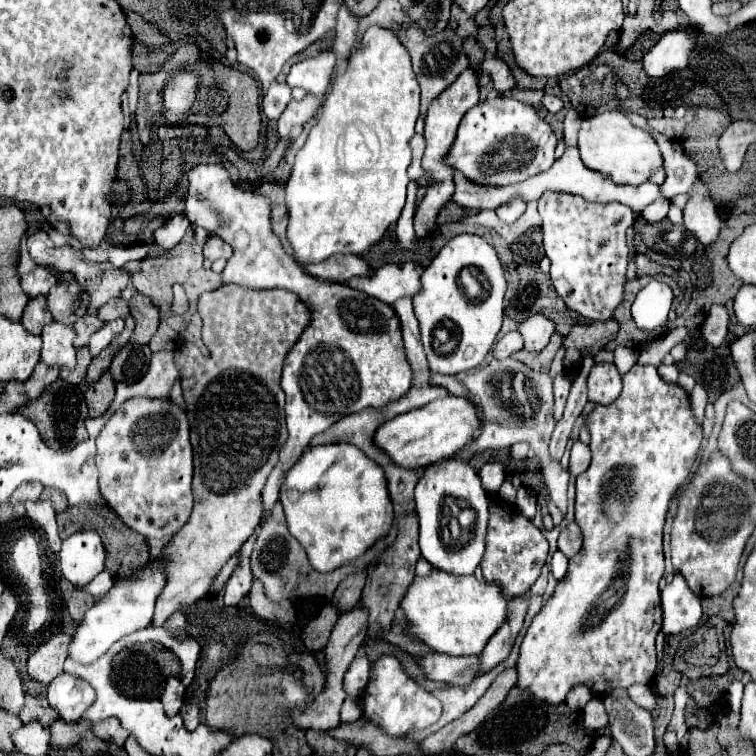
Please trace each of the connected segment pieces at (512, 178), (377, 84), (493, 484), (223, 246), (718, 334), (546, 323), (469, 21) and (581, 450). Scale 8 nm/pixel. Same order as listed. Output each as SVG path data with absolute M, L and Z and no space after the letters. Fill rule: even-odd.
M508 97L486 99L472 107L458 127L456 143L446 157L446 163L454 169L462 171L470 181L480 185L508 185L528 179L528 175L536 175L548 171L554 163L556 137L552 127L538 117L532 105L520 103ZM514 143L526 143L516 145Z
M368 27L364 37L362 37L362 43L358 45L356 53L348 59L348 63L342 67L342 71L338 73L338 77L332 81L332 87L330 87L330 93L326 95L326 103L322 107L322 115L318 119L318 123L312 127L310 135L308 135L308 141L304 143L304 147L298 151L296 155L296 161L294 161L294 167L292 167L292 173L290 173L290 179L286 183L286 207L288 207L288 243L292 247L292 257L296 259L296 263L306 269L308 265L314 265L314 263L322 263L326 259L330 259L332 255L362 255L366 251L370 251L374 245L378 245L386 231L396 225L402 209L404 209L404 203L406 203L406 185L408 185L408 175L406 175L406 169L412 161L412 151L410 151L410 139L414 137L414 125L416 125L416 119L418 119L418 111L420 111L420 87L418 87L418 81L416 81L416 75L412 71L412 63L410 63L410 55L408 51L404 49L404 45L398 41L396 33L388 31L388 29L382 29L382 27Z
M486 463L482 469L480 469L480 481L482 481L482 487L486 489L486 493L490 495L496 495L502 481L506 479L506 473L504 473L504 467L500 463Z
M208 235L206 245L204 245L204 259L206 261L216 261L220 257L228 259L232 255L232 247L228 243L224 243L218 235Z
M716 305L712 307L712 311L708 313L706 321L702 323L702 337L708 345L718 347L728 333L728 313L724 305Z
M532 315L518 325L518 333L524 337L524 349L538 353L548 345L550 335L554 333L554 323L544 315Z
M458 5L452 7L450 27L452 27L452 31L456 31L456 35L460 35L460 39L476 37L476 21L472 17L468 17Z
M574 441L572 453L570 453L570 473L574 477L578 477L580 473L586 471L588 463L590 463L590 449L588 449L588 445L584 445L582 441Z

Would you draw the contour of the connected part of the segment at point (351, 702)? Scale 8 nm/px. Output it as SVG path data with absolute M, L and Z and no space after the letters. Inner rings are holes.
M346 697L342 711L340 711L340 719L342 721L356 721L362 717L362 705L358 703L356 697Z

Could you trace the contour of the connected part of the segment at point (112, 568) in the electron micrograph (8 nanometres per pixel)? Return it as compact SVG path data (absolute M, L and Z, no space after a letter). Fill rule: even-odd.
M82 505L82 507L68 507L64 513L58 515L58 527L60 531L68 531L66 535L72 535L76 531L100 531L104 549L106 549L106 571L114 575L124 575L128 567L136 567L136 563L144 563L144 559L150 559L148 553L148 541L146 537L138 535L130 527L124 527L120 519L100 505Z

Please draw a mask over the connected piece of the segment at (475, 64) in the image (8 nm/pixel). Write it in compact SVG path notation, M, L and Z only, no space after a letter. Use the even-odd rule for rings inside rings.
M468 39L468 41L464 41L464 51L466 51L466 55L468 55L470 69L476 71L476 69L480 67L482 59L484 59L484 49L476 43L476 39Z

